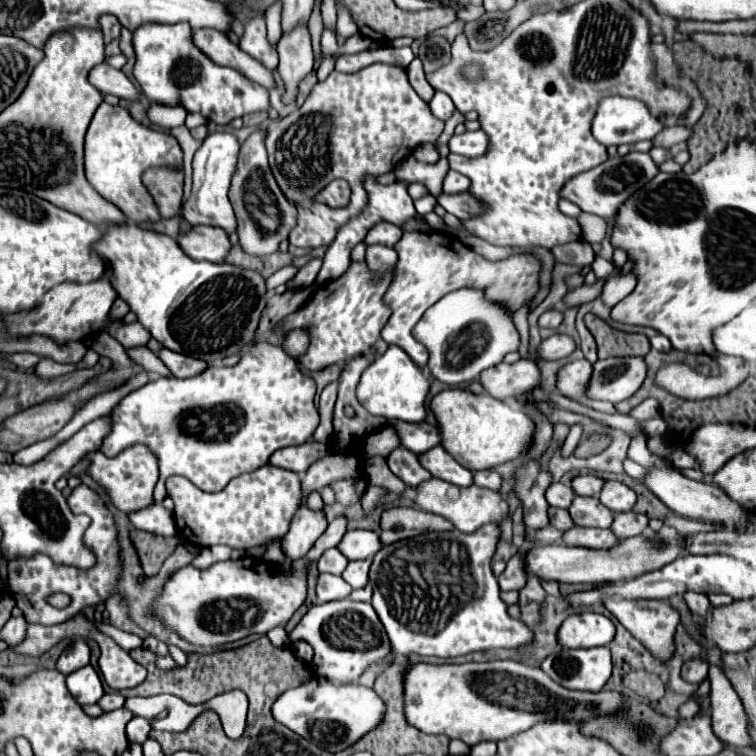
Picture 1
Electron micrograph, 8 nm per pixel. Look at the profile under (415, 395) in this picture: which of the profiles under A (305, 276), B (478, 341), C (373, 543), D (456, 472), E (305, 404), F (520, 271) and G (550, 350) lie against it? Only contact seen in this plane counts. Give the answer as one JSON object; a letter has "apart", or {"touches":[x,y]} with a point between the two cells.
{"A":"apart","B":{"touches":[428,374]},"C":"apart","D":"apart","E":"apart","F":{"touches":[408,355]},"G":"apart"}

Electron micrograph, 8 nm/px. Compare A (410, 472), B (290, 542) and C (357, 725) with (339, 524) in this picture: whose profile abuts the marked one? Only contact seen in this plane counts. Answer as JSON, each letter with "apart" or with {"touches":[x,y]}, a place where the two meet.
{"A":"apart","B":{"touches":[315,541]},"C":"apart"}

